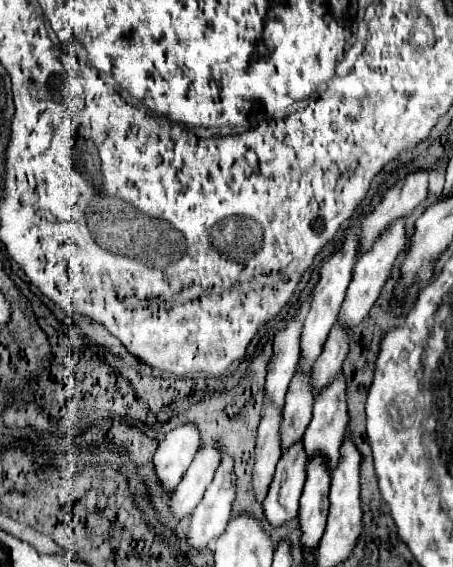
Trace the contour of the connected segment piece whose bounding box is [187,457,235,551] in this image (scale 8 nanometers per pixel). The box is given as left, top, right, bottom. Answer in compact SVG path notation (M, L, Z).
M225 457L191 517L191 525L187 529L189 549L201 551L205 547L213 547L215 539L225 531L225 525L229 523L233 499L235 499L233 459Z

